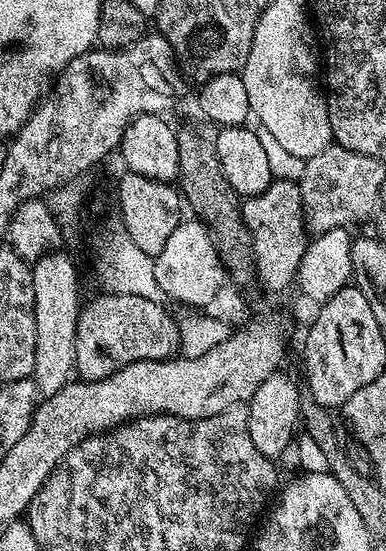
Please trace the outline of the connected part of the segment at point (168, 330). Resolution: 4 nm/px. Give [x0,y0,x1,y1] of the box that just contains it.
[74,292,180,382]

